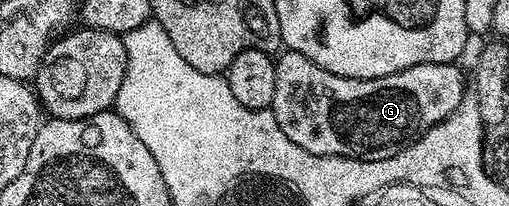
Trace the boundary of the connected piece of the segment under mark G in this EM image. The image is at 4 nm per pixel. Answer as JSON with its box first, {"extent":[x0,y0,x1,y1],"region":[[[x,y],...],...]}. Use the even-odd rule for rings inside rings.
{"extent":[271,50,467,159],"region":[[[282,50],[275,62],[275,97],[271,108],[275,121],[299,149],[316,155],[338,155],[344,159],[395,157],[395,153],[410,147],[427,129],[455,113],[467,93],[466,76],[453,63],[420,63],[383,77],[348,79],[315,65],[315,61],[298,51]]]}

